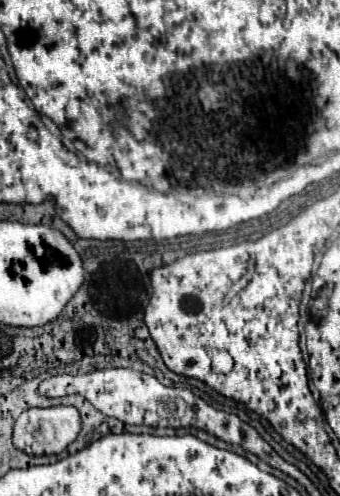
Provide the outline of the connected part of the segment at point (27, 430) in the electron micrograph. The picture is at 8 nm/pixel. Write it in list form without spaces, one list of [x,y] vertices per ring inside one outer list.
[[[49,407],[49,409],[27,409],[19,415],[13,427],[13,445],[27,455],[57,455],[77,437],[81,429],[79,413],[75,407]]]

